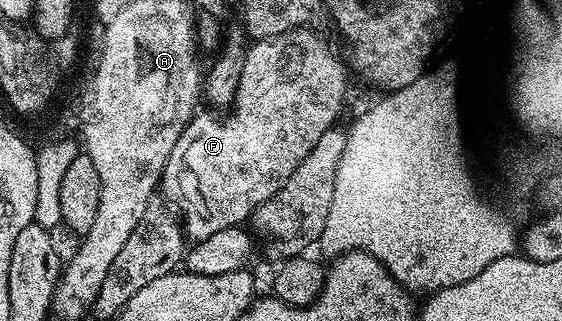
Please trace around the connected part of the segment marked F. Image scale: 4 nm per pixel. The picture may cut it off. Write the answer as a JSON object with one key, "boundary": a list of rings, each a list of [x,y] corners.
{"boundary":[[[301,27],[277,37],[253,40],[244,54],[242,75],[231,109],[226,115],[197,112],[182,131],[178,143],[174,143],[174,151],[170,151],[170,159],[166,159],[166,167],[160,174],[158,189],[177,209],[175,212],[189,242],[210,239],[218,231],[243,226],[258,206],[282,187],[294,167],[310,155],[320,136],[337,124],[336,116],[344,105],[344,83],[323,43],[308,31]]]}

